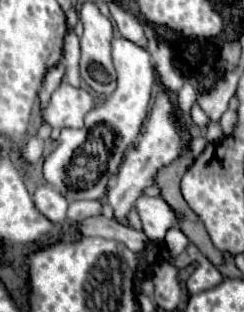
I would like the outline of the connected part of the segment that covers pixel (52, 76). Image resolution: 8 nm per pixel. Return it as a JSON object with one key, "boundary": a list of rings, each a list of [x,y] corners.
{"boundary":[[[55,66],[47,72],[45,80],[43,80],[43,86],[41,86],[41,92],[39,92],[39,100],[41,100],[41,106],[45,108],[47,104],[47,98],[53,94],[53,90],[61,84],[61,78],[63,78],[63,66]]]}

